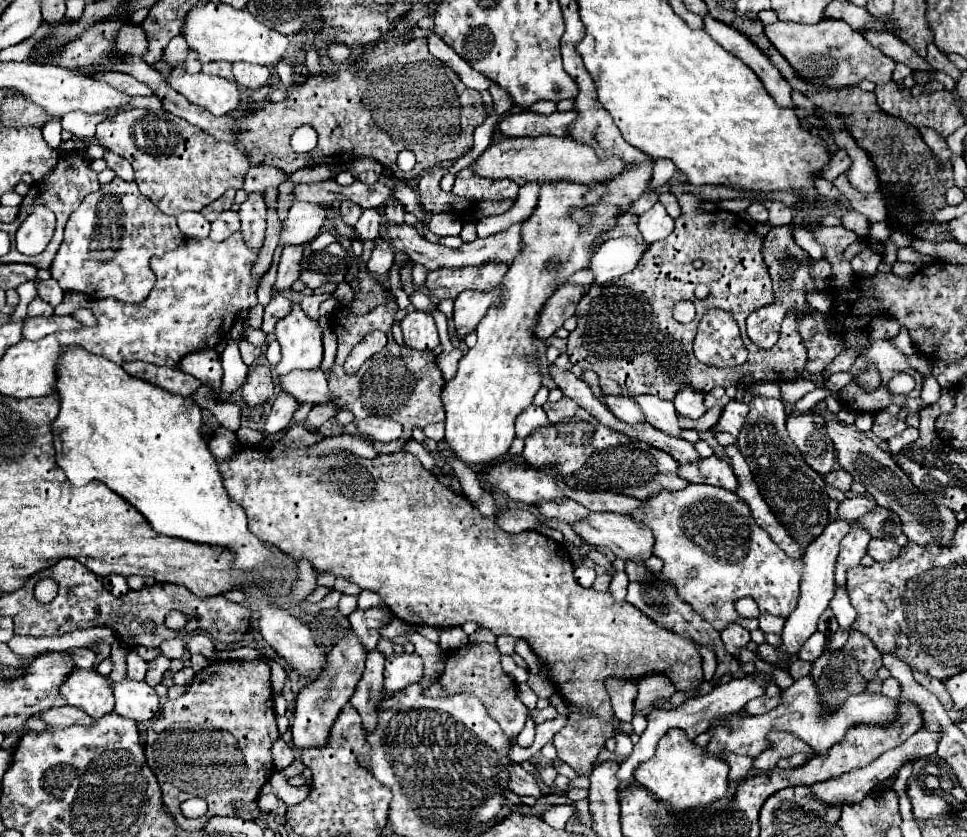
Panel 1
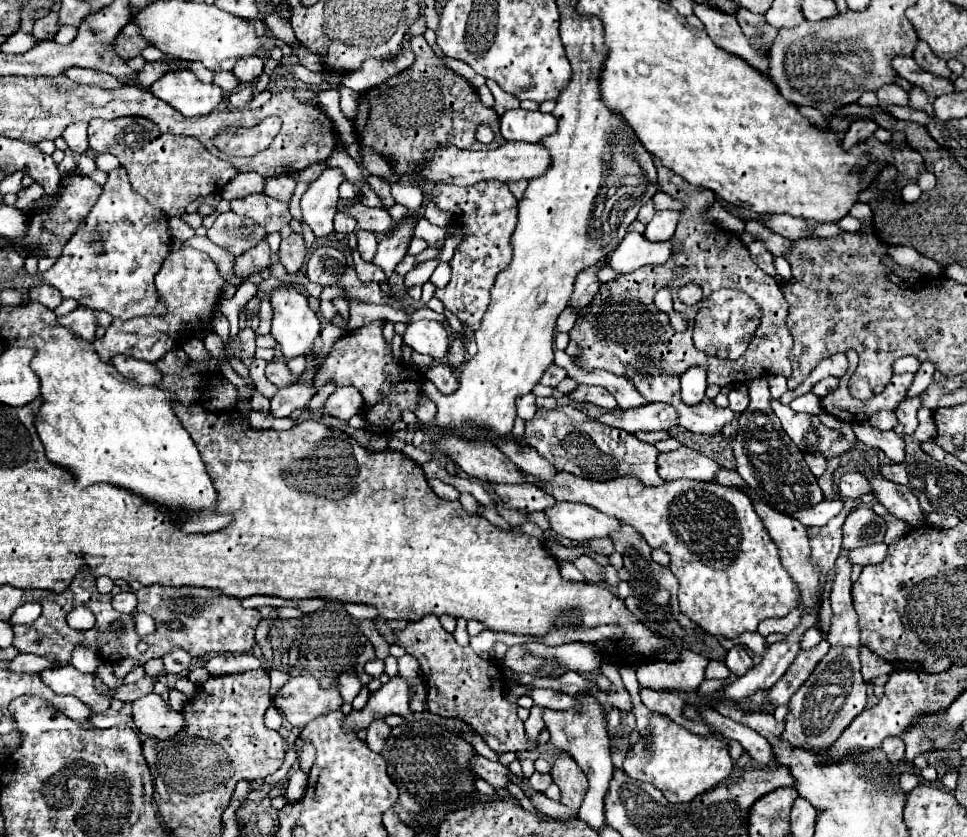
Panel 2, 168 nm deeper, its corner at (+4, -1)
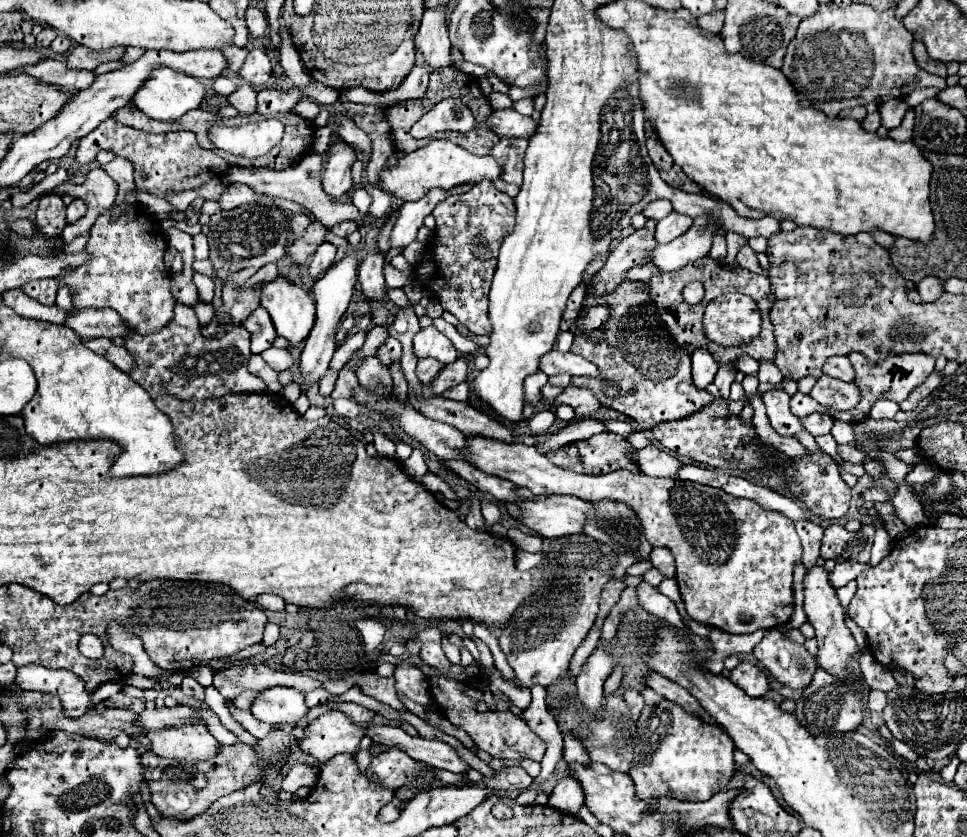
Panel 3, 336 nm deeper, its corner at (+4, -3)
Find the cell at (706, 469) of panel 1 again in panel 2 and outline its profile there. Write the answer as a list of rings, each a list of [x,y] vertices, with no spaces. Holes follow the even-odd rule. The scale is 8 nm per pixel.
[[[680,446],[672,452],[660,452],[658,460],[658,474],[662,480],[676,480],[676,478],[692,478],[692,480],[712,480],[716,470],[720,468],[712,458]]]

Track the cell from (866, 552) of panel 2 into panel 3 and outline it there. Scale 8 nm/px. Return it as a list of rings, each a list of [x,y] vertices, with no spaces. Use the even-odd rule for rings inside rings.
[[[838,562],[834,572],[830,574],[830,584],[834,588],[846,586],[850,580],[856,580],[858,574],[862,574],[868,568],[870,568],[868,562],[864,562],[864,564],[858,564],[858,562]]]

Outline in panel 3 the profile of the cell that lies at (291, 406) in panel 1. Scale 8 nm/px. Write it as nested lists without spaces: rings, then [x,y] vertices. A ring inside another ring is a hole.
[[[348,254],[346,258],[342,258],[340,262],[336,262],[320,280],[316,280],[314,284],[314,302],[316,302],[316,324],[308,336],[308,340],[304,342],[304,350],[302,350],[302,356],[300,356],[300,372],[302,372],[302,380],[298,382],[300,384],[300,390],[302,392],[308,392],[312,384],[320,382],[324,378],[324,374],[328,372],[328,364],[330,364],[330,358],[336,350],[336,328],[338,328],[338,322],[342,318],[342,314],[346,312],[350,300],[352,300],[352,294],[354,294],[354,284],[356,284],[356,266],[358,266],[358,260],[356,256]]]

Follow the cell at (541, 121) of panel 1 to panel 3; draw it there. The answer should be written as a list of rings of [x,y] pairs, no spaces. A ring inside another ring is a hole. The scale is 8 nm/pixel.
[[[514,108],[494,110],[488,118],[488,126],[500,138],[532,138],[538,132],[538,122],[532,116],[522,116]]]

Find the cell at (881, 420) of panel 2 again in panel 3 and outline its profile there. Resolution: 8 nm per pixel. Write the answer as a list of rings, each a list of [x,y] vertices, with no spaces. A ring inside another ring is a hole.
[[[878,400],[878,402],[872,406],[870,416],[872,416],[872,418],[892,418],[892,416],[896,416],[898,410],[900,410],[900,408],[898,408],[896,402],[890,402],[890,400]]]

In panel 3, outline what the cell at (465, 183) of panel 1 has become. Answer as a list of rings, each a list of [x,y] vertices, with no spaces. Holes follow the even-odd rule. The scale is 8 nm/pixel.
[[[482,180],[472,186],[472,190],[464,194],[450,194],[448,200],[442,200],[432,212],[436,218],[436,240],[428,244],[422,264],[416,270],[416,280],[422,286],[422,290],[432,292],[442,304],[444,310],[452,312],[460,324],[464,324],[472,334],[484,334],[488,336],[492,332],[490,320],[488,320],[488,290],[492,284],[492,276],[496,270],[496,256],[498,248],[514,228],[514,200],[500,192],[490,180]]]

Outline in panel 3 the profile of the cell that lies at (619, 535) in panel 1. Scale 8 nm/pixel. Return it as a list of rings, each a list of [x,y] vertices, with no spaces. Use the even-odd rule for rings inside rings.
[[[532,496],[524,502],[518,502],[522,508],[522,522],[526,528],[534,530],[544,538],[558,538],[558,536],[572,536],[582,534],[588,516],[592,514],[594,506],[576,498],[576,496]]]

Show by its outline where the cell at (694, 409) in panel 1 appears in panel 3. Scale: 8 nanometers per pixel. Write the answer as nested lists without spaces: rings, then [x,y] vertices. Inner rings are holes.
[[[696,350],[692,352],[692,382],[696,388],[704,390],[716,376],[718,364],[712,360],[712,354],[708,350]]]

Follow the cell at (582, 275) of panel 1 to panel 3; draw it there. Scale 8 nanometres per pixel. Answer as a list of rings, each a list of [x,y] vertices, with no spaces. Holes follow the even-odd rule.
[[[644,264],[640,268],[630,268],[626,272],[626,278],[624,280],[650,280],[652,276],[658,274],[658,268],[652,266],[652,264]]]

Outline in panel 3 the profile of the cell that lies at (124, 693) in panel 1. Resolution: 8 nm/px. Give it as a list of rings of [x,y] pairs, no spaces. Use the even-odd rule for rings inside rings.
[[[204,724],[150,730],[146,736],[154,754],[174,760],[208,760],[220,748]]]

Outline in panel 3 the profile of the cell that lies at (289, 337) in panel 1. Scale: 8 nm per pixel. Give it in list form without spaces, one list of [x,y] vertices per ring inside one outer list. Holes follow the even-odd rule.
[[[282,276],[262,286],[260,306],[268,310],[278,336],[286,338],[292,346],[304,342],[314,328],[314,300],[304,288]]]

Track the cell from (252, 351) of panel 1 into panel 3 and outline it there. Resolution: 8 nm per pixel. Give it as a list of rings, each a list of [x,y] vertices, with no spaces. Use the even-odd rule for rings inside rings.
[[[268,348],[264,350],[264,354],[260,354],[276,372],[282,372],[282,370],[288,370],[294,362],[292,354],[288,350],[278,350],[278,348]]]

